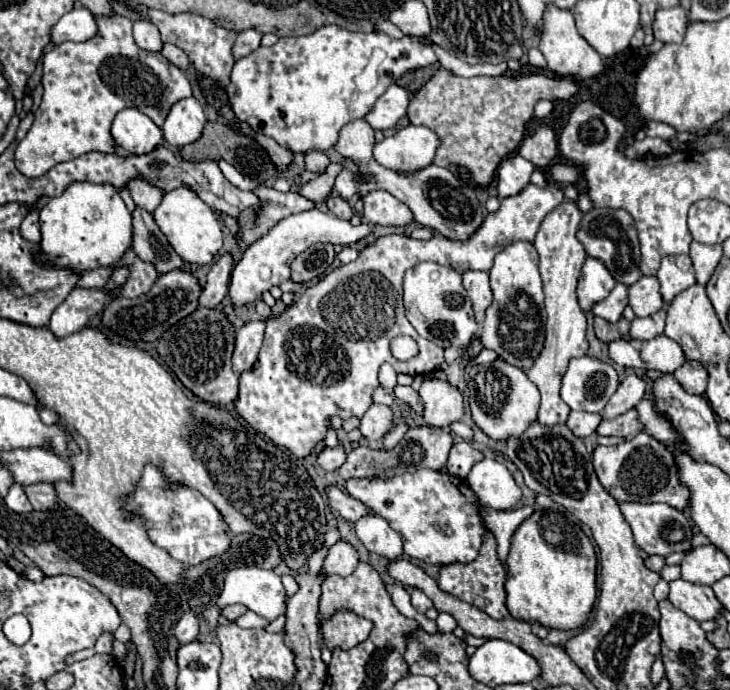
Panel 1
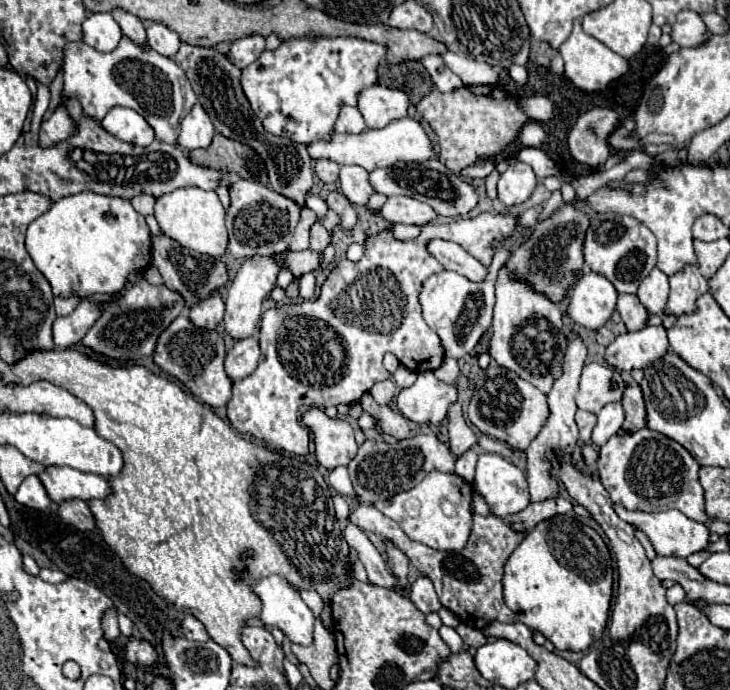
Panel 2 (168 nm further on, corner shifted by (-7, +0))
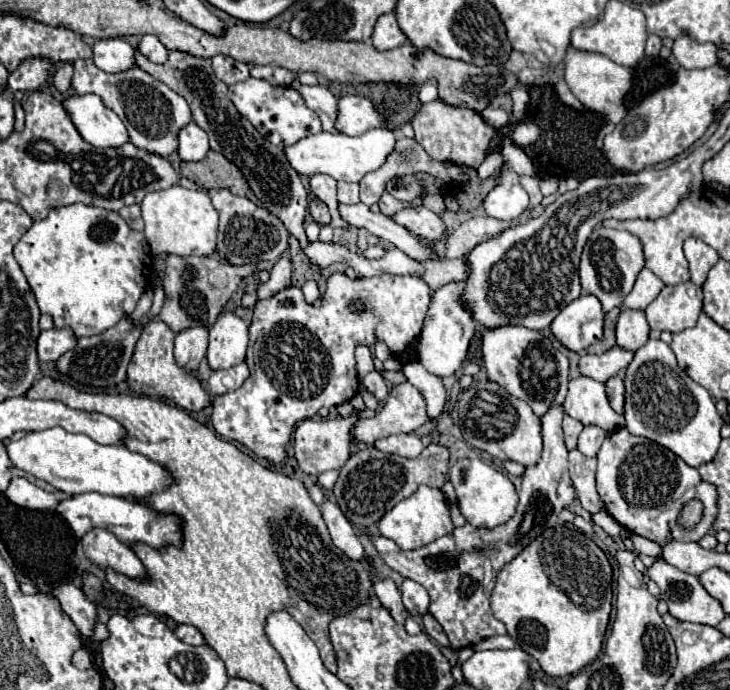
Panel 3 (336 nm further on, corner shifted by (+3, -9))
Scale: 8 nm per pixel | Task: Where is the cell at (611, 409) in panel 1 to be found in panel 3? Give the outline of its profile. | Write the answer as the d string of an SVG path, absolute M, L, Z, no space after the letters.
M584 427L584 431L580 433L578 437L578 451L584 455L584 457L596 457L602 441L606 439L606 431L600 429L600 427Z

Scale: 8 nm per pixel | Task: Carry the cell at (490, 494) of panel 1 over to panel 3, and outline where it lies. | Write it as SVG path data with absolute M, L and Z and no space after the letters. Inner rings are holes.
M458 459L450 469L450 483L456 489L458 507L464 519L474 527L496 527L506 523L514 513L518 505L518 493L514 489L514 483L492 465L478 461L478 459ZM468 469L468 479L462 483L460 471Z

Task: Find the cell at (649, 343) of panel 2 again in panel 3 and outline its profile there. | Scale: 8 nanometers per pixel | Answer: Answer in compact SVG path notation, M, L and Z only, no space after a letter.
M612 347L612 351L606 351L604 355L590 355L590 353L582 355L578 369L582 375L594 381L608 381L620 369L626 369L630 361L632 361L632 351Z

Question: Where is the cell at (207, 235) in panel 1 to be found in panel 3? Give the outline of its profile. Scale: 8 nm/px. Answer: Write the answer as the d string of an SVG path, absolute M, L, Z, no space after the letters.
M172 185L162 191L152 191L140 203L144 219L144 235L154 255L212 255L216 251L218 215L210 203L206 191L192 191L180 185Z

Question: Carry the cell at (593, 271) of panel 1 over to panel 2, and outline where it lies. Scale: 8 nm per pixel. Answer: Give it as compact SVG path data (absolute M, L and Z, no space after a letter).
M584 274L570 292L570 318L584 328L598 330L614 312L618 292L614 284L598 274Z

